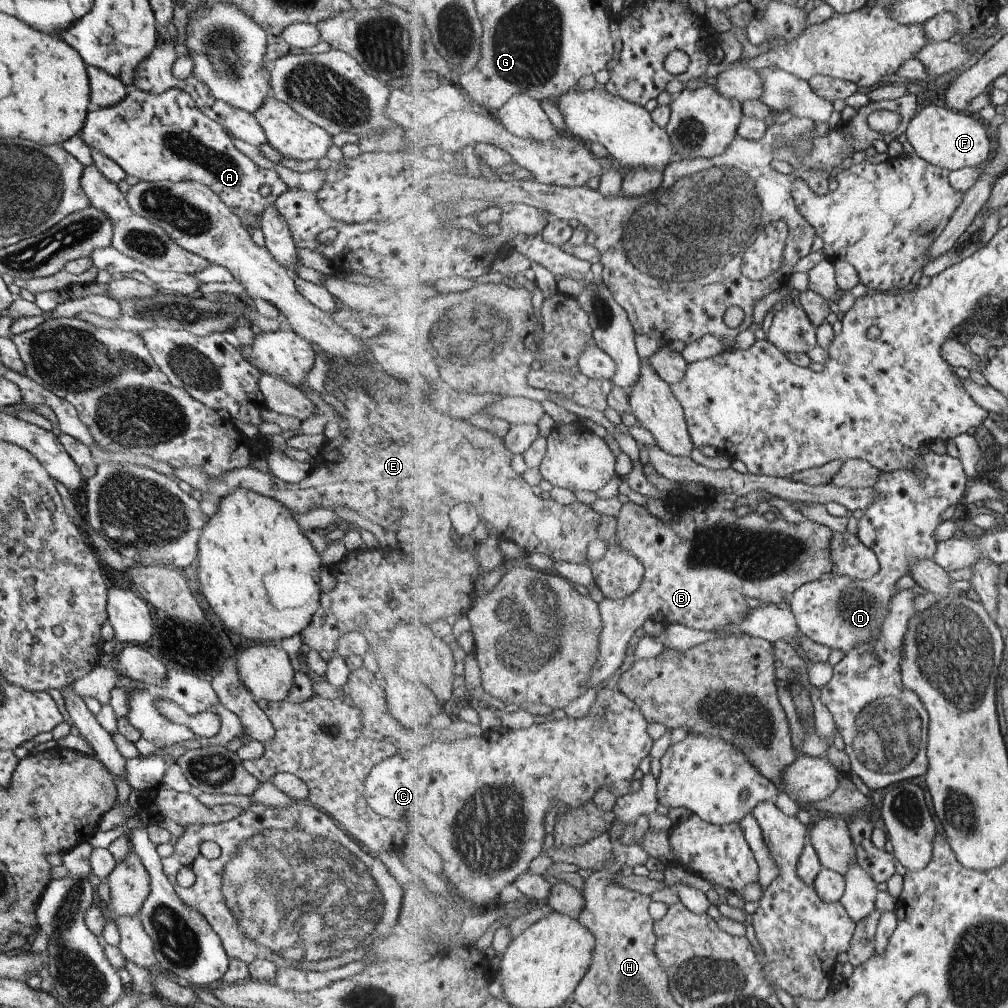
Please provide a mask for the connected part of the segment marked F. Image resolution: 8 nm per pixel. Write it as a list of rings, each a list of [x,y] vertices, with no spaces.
[[[929,105],[913,117],[906,132],[906,138],[915,154],[927,162],[950,171],[962,168],[975,168],[991,156],[991,140],[984,121],[968,112],[957,112],[945,106]]]

